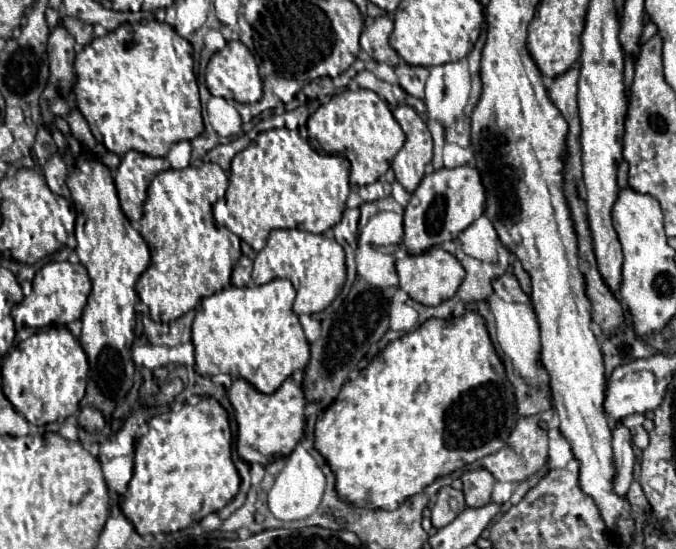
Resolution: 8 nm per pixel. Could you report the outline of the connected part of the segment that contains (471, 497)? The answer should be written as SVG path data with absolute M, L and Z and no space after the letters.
M487 469L465 471L461 475L461 481L463 481L463 495L467 507L483 507L491 501L495 479Z

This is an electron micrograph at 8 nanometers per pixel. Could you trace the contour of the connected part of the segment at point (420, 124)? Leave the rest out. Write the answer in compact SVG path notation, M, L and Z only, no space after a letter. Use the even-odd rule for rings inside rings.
M397 105L393 109L393 117L399 121L401 129L405 131L407 141L401 147L401 151L395 155L391 169L395 171L397 181L407 191L415 191L415 187L423 179L425 165L431 163L433 157L431 133L425 121L419 117L419 113L409 105Z

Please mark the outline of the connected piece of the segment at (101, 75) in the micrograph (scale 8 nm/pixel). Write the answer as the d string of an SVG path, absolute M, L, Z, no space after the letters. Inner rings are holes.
M125 23L105 37L95 37L75 57L75 73L77 107L87 117L97 143L103 144L119 157L123 157L131 149L147 153L151 157L165 157L173 143L183 139L191 141L203 131L201 103L191 59L191 44L177 35L175 29L167 23Z

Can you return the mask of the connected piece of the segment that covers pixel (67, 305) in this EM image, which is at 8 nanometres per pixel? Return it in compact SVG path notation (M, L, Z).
M51 261L35 273L31 295L13 307L11 316L15 322L15 329L19 331L25 327L39 329L47 325L67 325L81 317L89 293L91 279L81 263L71 265L69 261Z

